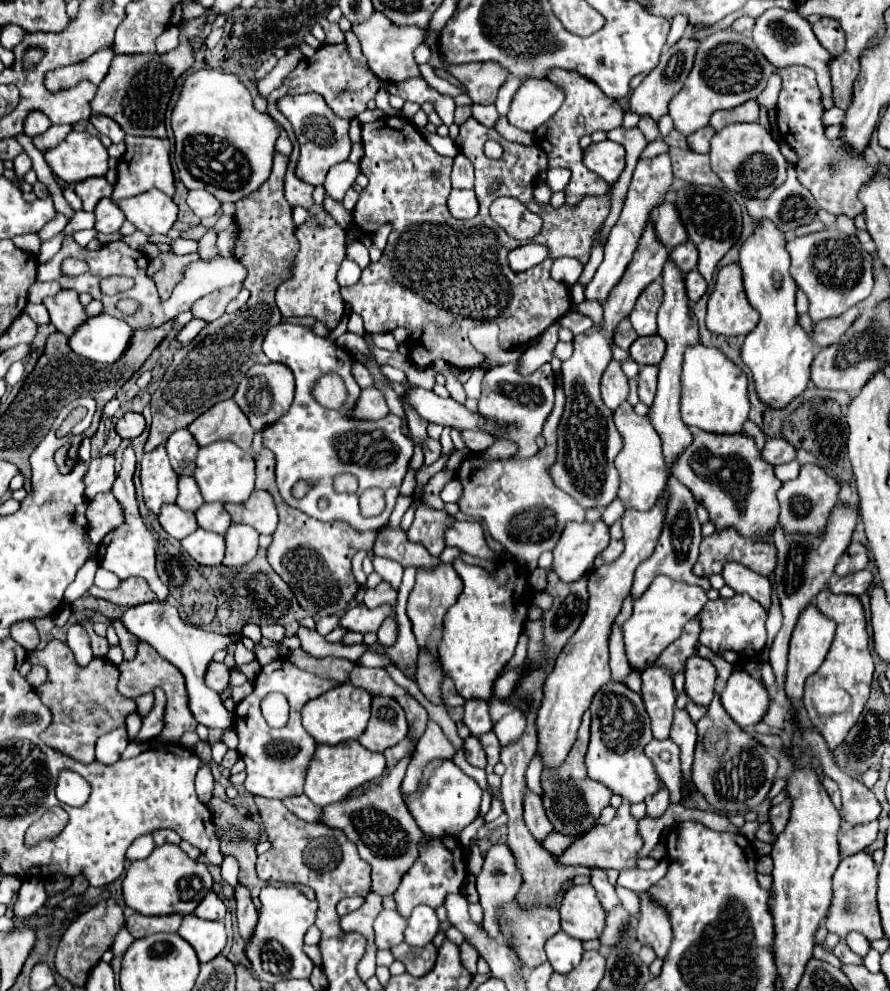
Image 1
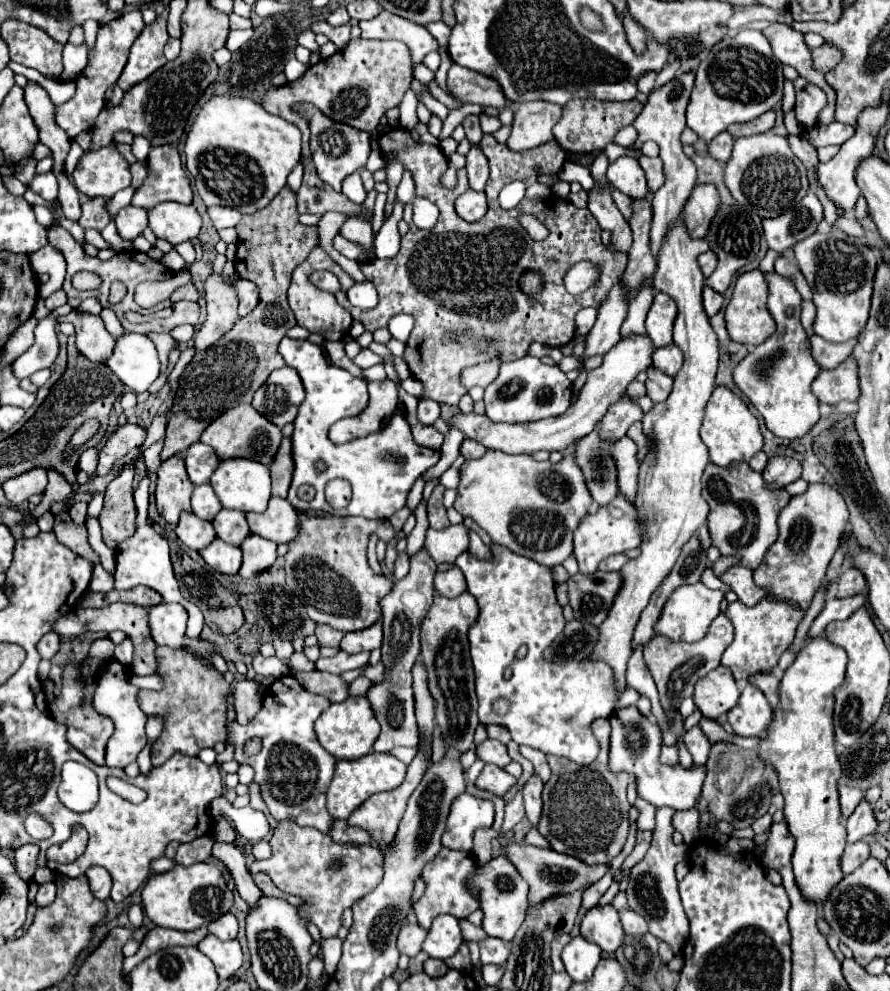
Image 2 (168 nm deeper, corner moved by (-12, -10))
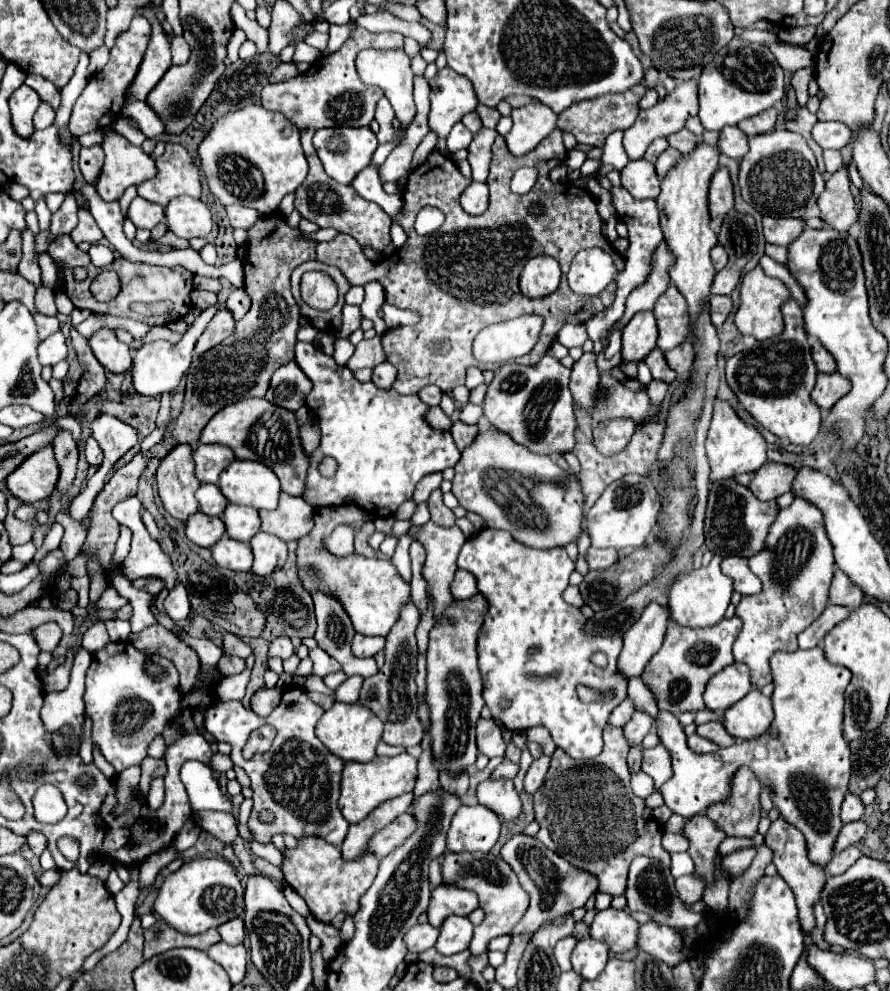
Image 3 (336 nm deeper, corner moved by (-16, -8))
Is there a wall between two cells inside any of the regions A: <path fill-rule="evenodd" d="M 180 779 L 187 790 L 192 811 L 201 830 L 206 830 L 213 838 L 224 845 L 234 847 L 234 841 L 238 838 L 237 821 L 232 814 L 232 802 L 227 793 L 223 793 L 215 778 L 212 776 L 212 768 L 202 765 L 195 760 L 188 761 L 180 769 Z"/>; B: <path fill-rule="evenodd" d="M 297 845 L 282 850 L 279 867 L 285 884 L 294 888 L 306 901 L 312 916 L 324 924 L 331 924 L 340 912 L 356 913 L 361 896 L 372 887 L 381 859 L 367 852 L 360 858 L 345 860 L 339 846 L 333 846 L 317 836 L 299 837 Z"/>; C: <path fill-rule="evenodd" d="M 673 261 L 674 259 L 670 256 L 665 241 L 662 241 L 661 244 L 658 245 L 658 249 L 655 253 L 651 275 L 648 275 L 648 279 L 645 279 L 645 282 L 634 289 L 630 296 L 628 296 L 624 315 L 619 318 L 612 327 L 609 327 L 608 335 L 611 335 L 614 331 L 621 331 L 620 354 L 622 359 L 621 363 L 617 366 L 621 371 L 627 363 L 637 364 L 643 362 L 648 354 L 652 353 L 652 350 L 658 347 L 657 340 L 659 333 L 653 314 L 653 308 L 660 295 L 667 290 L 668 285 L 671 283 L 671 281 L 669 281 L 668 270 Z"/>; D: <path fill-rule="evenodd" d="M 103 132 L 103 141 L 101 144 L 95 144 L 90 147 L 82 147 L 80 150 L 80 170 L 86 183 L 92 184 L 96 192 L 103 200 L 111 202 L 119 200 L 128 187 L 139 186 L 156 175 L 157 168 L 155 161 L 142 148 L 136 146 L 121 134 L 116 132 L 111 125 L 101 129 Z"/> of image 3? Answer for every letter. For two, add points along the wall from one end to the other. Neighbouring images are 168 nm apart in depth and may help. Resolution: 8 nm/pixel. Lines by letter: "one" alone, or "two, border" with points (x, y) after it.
A: two, border (231, 813), (209, 809), (200, 811), (195, 815)
B: one
C: two, border (652, 313), (638, 312), (621, 331)
D: two, border (101, 145), (104, 161), (93, 185)

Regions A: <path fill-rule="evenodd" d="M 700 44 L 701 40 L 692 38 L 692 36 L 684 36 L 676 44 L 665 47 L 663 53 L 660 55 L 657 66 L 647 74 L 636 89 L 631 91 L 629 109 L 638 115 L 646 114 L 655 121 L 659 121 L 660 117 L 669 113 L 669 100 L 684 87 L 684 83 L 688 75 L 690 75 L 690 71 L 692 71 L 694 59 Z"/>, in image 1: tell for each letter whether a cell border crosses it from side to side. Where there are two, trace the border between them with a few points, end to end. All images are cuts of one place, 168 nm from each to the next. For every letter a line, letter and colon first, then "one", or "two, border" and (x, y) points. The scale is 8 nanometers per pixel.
A: one

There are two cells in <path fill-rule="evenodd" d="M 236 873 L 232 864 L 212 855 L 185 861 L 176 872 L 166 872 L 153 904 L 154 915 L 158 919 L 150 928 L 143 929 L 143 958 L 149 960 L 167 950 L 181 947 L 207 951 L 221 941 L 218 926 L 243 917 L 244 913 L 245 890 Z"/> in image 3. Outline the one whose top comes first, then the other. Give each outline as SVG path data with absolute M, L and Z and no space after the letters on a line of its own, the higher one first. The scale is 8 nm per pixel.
M206 855L190 861L185 861L176 872L166 872L165 880L158 889L153 904L154 915L167 922L171 928L183 932L183 934L202 934L202 932L218 928L220 924L243 917L245 890L242 888L240 878L236 875L235 868L222 857Z
M159 918L150 928L143 929L143 935L145 939L143 958L145 960L173 948L188 947L207 951L210 946L221 941L217 928L206 930L202 934L183 934Z

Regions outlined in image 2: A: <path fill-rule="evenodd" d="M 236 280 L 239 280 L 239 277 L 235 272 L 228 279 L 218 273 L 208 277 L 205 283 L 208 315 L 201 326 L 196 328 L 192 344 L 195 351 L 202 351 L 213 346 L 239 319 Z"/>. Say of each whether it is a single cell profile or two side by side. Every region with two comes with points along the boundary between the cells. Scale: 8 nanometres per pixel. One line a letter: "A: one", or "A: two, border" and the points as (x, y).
A: one

